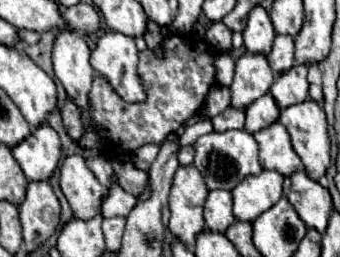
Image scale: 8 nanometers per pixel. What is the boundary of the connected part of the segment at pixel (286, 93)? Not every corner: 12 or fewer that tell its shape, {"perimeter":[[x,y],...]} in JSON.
{"perimeter":[[307,65],[279,73],[271,95],[279,107],[307,97]]}

